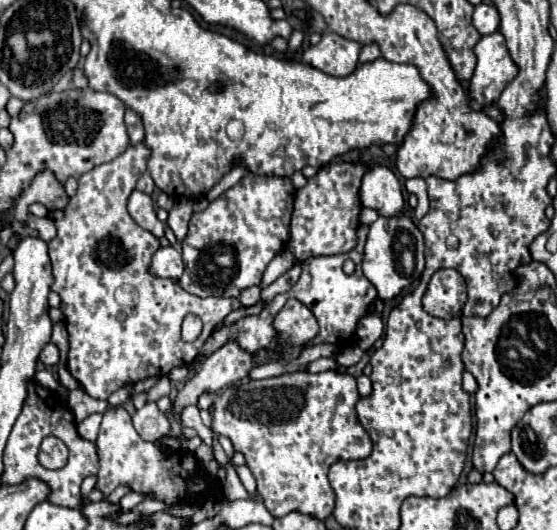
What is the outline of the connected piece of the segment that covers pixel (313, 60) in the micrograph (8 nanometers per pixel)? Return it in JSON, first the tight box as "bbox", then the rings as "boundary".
{"bbox":[302,33,360,77],"boundary":[[[324,33],[320,43],[308,47],[302,59],[328,75],[346,77],[358,67],[360,45],[356,41],[344,39],[338,33]]]}

